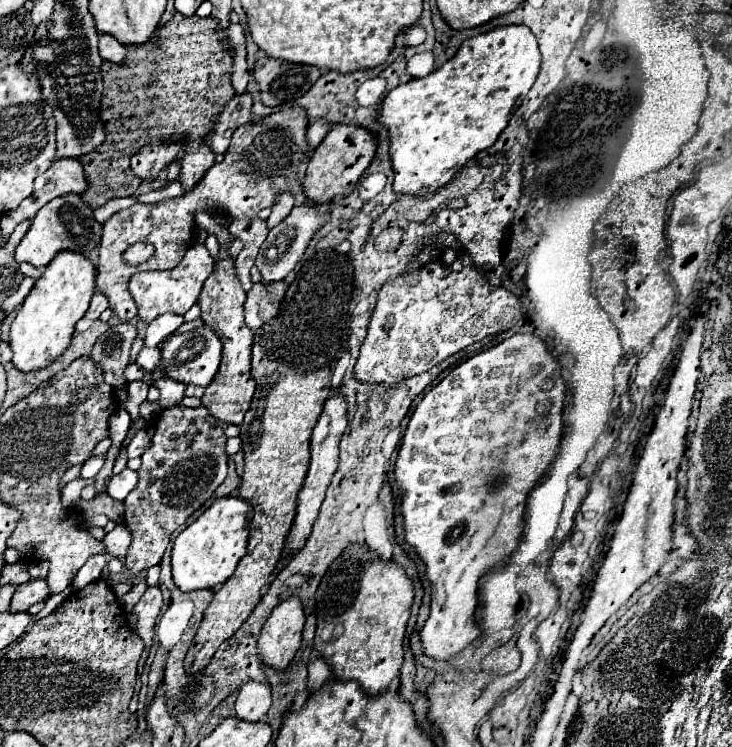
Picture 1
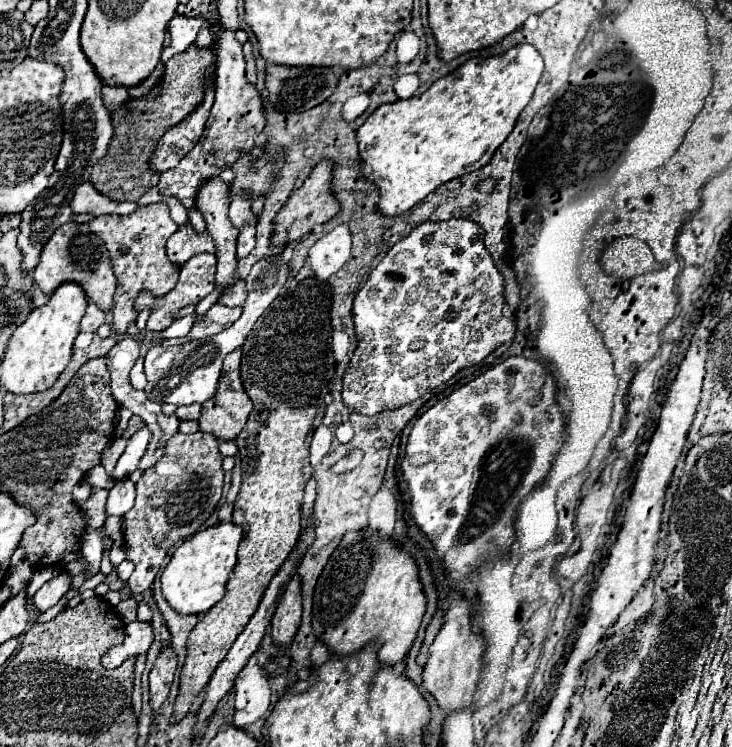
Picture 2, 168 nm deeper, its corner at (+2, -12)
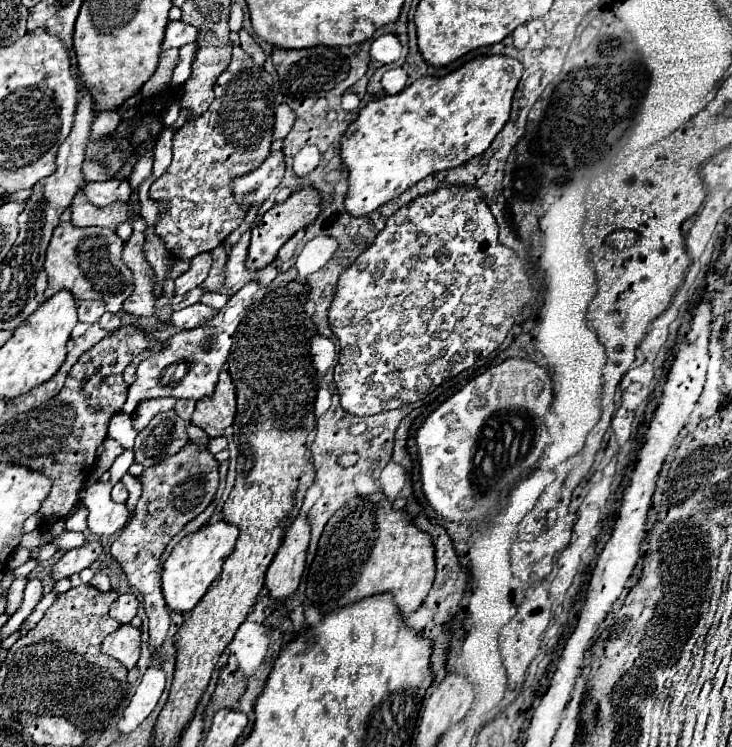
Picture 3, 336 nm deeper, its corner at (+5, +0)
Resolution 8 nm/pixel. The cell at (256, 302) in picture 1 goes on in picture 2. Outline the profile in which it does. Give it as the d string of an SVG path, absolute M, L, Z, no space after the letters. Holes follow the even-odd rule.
M216 302L200 320L194 322L190 334L186 338L180 338L178 342L186 342L186 340L198 340L198 338L206 338L206 336L214 336L226 328L230 328L242 314L242 308L236 306L236 308L228 308L220 302Z

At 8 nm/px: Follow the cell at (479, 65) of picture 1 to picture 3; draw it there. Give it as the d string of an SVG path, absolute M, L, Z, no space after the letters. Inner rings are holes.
M477 56L475 60L463 64L455 72L443 78L419 78L409 88L399 94L383 96L379 100L367 102L359 116L347 126L341 136L339 156L349 172L345 210L351 216L363 216L377 210L381 204L397 198L401 192L423 180L425 176L457 168L469 158L485 152L497 132L505 126L511 112L511 98L521 80L523 66L519 60L509 56Z

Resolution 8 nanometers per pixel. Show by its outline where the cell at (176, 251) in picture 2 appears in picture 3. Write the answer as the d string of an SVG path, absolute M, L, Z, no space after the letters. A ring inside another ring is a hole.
M233 46L233 58L229 68L219 76L215 86L215 100L205 114L197 116L193 122L185 122L181 130L173 134L173 162L169 170L153 182L149 190L151 200L165 202L165 214L159 216L155 224L155 234L165 242L171 256L179 260L191 260L201 252L211 252L217 248L247 216L247 204L237 204L231 192L231 182L251 170L269 156L273 142L275 124L275 84L273 76L263 68L255 66L251 56L241 48Z

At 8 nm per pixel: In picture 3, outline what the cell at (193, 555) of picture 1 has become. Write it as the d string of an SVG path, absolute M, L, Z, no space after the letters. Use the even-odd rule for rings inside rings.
M221 520L221 522L215 522L215 524L203 526L195 534L185 536L173 548L171 556L163 564L163 582L161 582L163 596L165 596L165 602L167 602L169 610L185 614L185 612L191 612L197 606L197 602L205 596L211 582L221 574L223 562L233 552L237 536L239 536L239 530Z

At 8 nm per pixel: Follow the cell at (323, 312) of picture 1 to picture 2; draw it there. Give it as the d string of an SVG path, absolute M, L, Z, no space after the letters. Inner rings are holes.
M314 276L298 282L288 296L278 296L274 304L268 308L264 320L260 318L250 336L242 346L242 384L254 402L254 410L248 416L248 424L238 434L236 444L242 460L242 488L234 502L232 522L244 528L244 540L238 550L238 568L234 568L234 576L226 586L226 596L222 604L216 604L210 612L202 616L202 620L194 626L188 638L188 656L180 672L180 692L174 704L174 714L170 722L180 722L188 712L196 696L206 688L214 668L224 660L230 644L234 644L238 632L246 626L246 620L256 612L260 598L270 584L272 576L280 570L282 562L294 550L298 536L302 532L302 496L304 488L312 476L310 468L310 442L314 430L322 424L326 404L324 398L330 394L330 382L336 372L336 362L332 356L332 324L330 324L330 310L332 310L332 288L328 282L318 280Z

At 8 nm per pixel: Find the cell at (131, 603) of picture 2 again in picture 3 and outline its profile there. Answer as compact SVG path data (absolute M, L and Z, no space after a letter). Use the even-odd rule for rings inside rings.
M121 594L121 596L111 604L109 614L111 614L115 620L119 620L121 624L129 624L129 622L133 620L133 616L137 614L137 606L139 606L139 602L137 602L135 594Z

